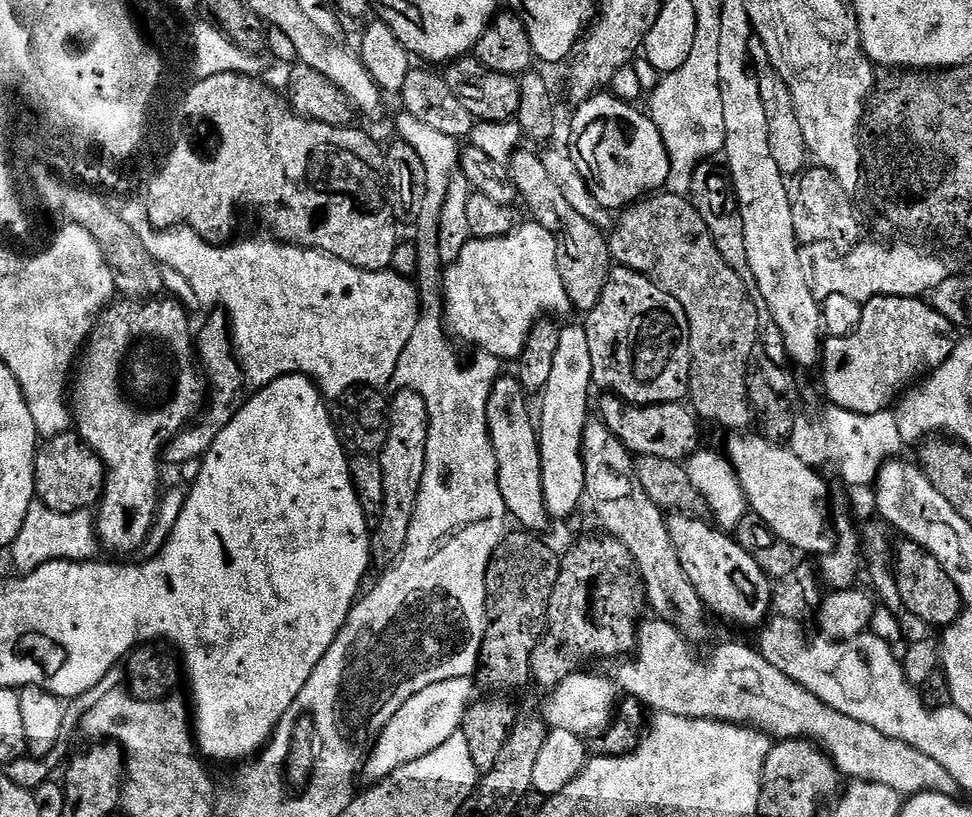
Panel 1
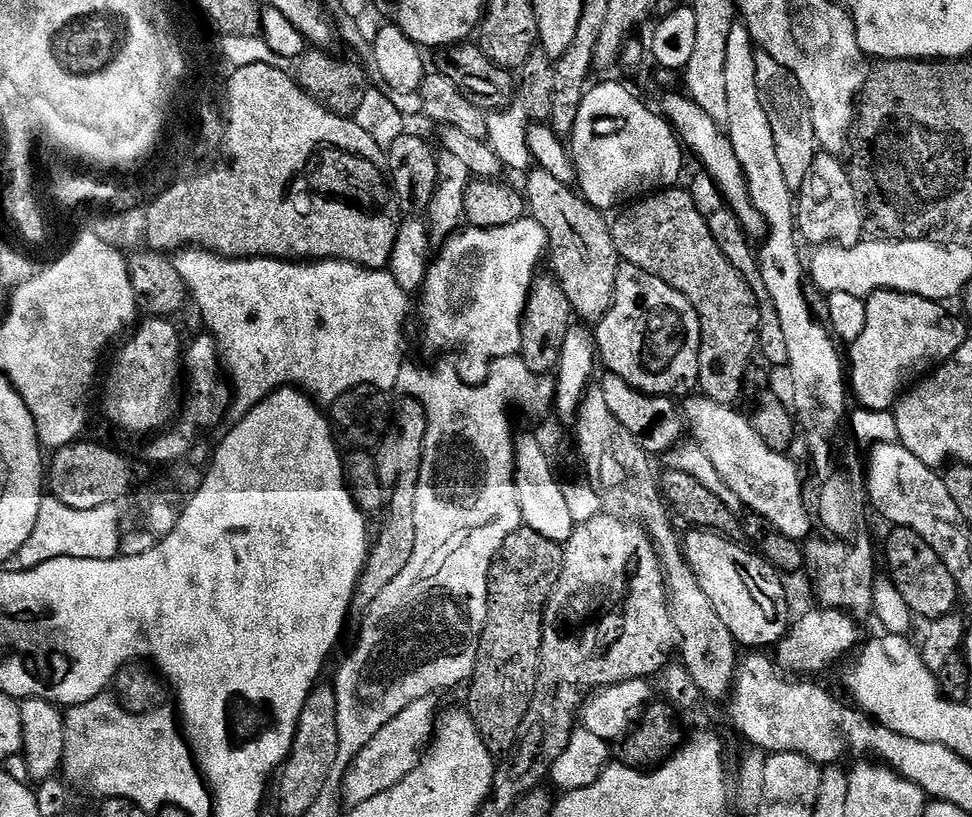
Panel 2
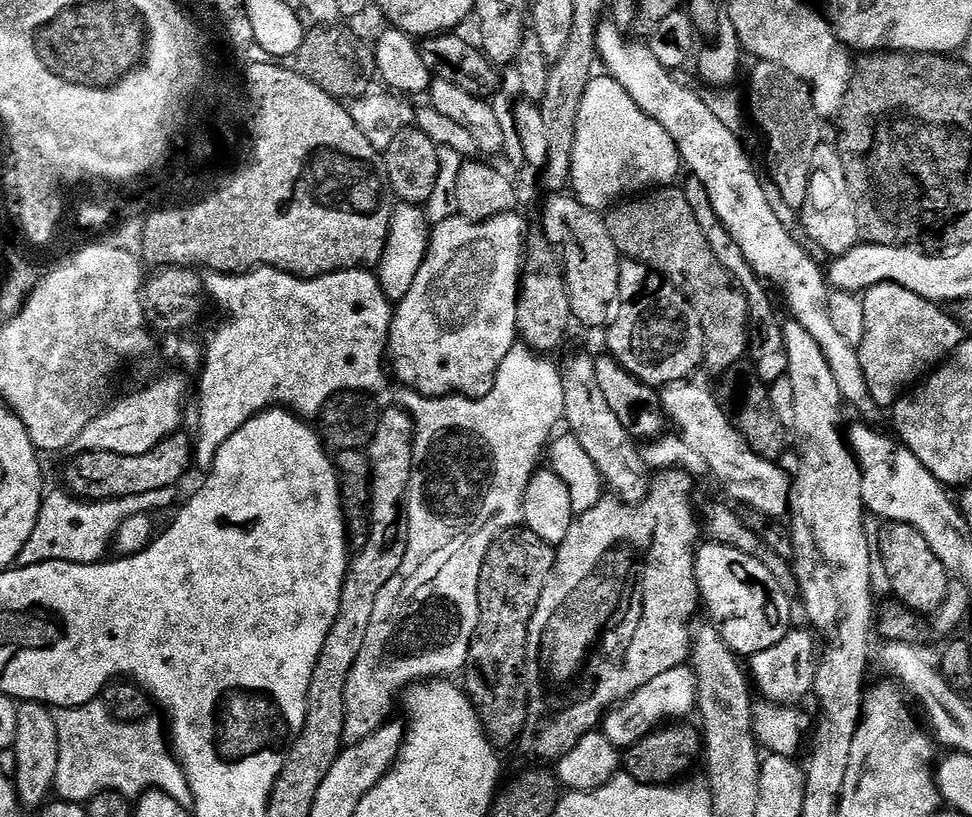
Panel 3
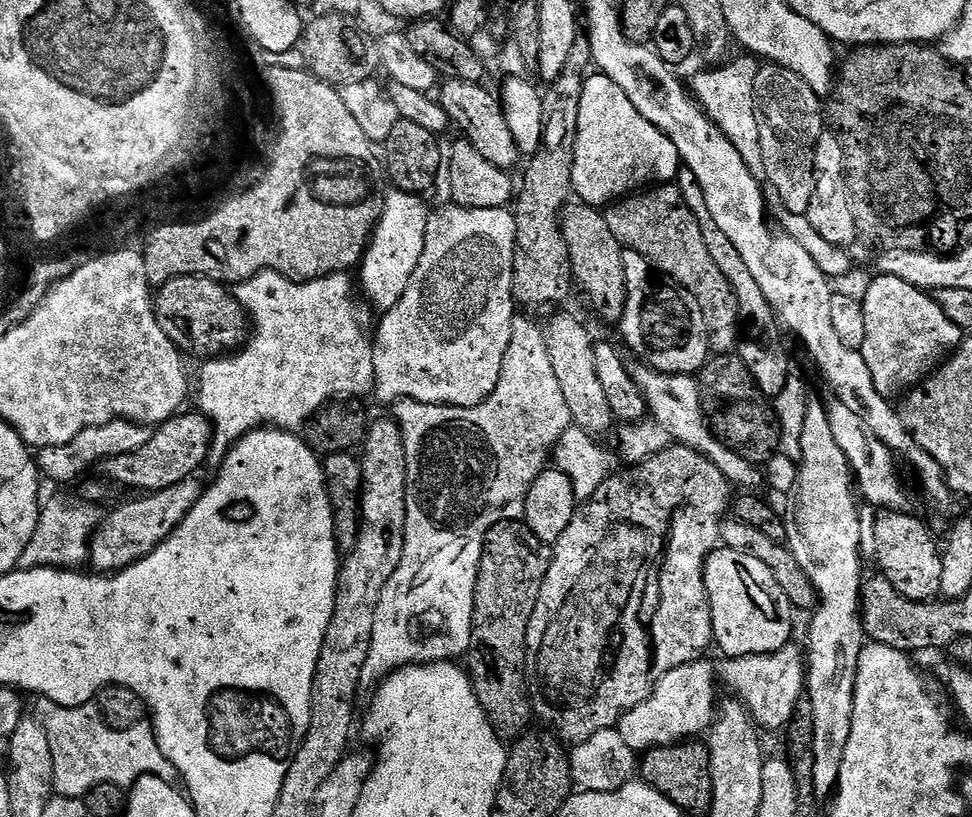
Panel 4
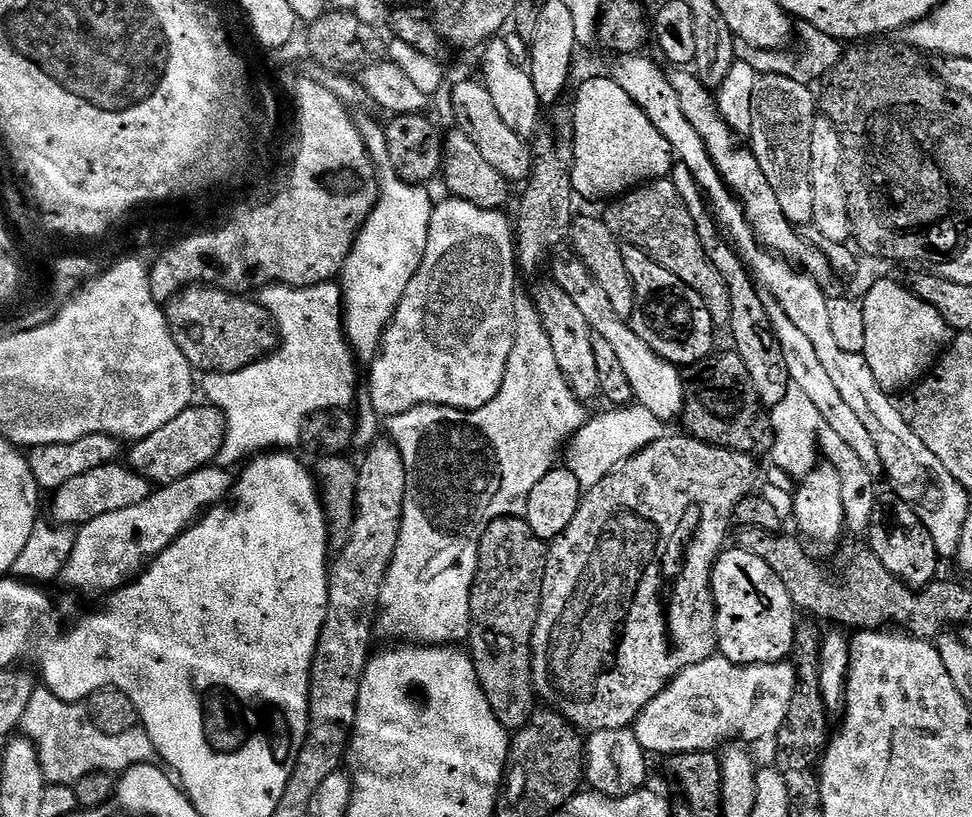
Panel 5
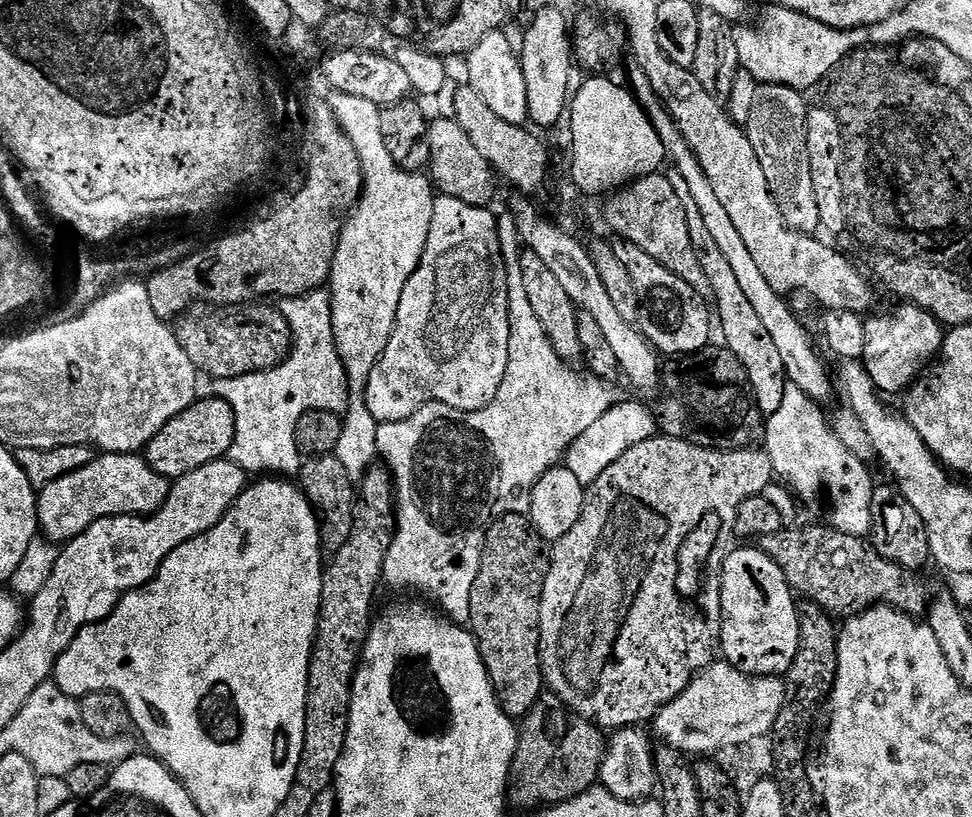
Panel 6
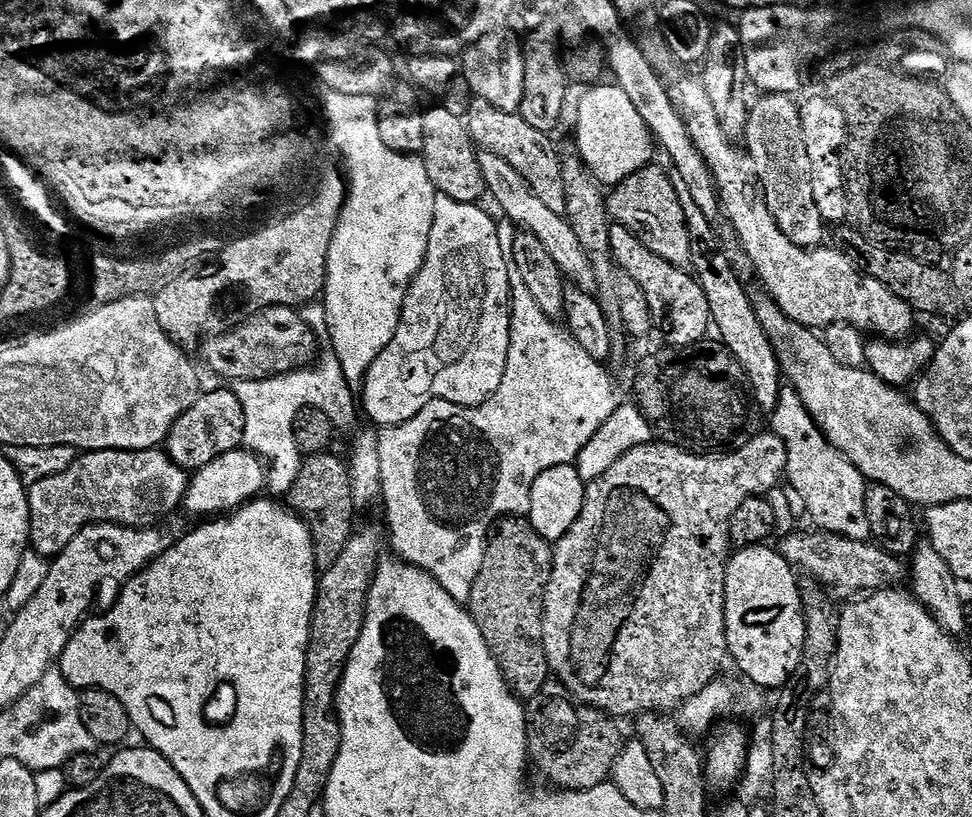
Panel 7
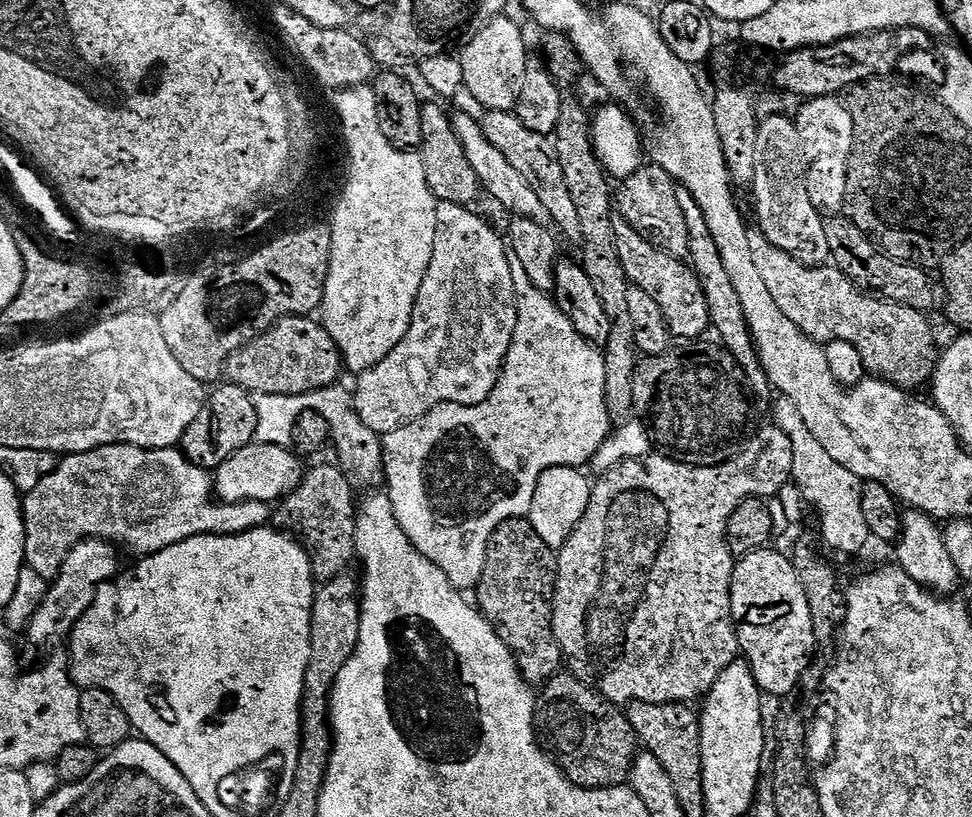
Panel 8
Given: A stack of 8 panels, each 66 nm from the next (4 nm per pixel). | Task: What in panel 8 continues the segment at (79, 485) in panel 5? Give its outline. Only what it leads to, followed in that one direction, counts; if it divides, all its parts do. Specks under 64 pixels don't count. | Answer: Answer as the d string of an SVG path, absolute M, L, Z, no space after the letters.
M111 442L89 452L65 455L56 468L34 486L34 490L26 493L22 503L24 563L46 582L55 580L70 549L84 540L107 540L121 549L137 552L137 557L147 558L166 550L166 546L195 536L233 536L263 528L270 520L269 505L263 500L225 504L214 498L214 480L209 469L192 463L179 447L139 448L133 444Z

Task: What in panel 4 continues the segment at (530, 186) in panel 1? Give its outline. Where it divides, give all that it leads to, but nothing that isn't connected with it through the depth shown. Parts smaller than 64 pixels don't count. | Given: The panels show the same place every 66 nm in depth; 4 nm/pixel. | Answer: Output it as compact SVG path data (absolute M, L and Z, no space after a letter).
M581 202L569 203L560 221L560 232L566 242L575 287L588 295L589 302L600 311L602 319L609 320L612 326L619 325L628 297L626 270L622 266L625 249L620 247L618 238L610 234L604 212Z

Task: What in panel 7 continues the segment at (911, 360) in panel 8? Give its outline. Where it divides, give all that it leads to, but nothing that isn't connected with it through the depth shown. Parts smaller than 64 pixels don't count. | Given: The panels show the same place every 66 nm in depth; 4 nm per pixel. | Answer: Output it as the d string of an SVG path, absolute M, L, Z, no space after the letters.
M676 76L673 80L670 80L668 84L668 93L670 98L674 102L674 106L680 112L680 117L686 122L688 129L690 130L690 138L694 142L694 146L698 146L698 150L702 154L702 158L706 163L708 163L708 168L712 172L712 181L716 184L716 191L720 193L720 210L721 213L732 223L732 228L736 231L736 236L740 239L739 247L743 250L744 253L748 256L748 262L751 268L751 271L754 273L757 272L760 275L760 280L762 283L768 287L767 295L771 299L776 301L778 307L781 311L784 312L784 315L788 317L789 320L795 322L795 324L800 324L804 328L810 328L813 330L823 330L829 328L832 324L849 324L858 329L859 332L865 334L871 334L873 332L873 337L886 340L886 341L903 341L905 338L911 337L913 335L912 323L915 320L918 320L917 313L912 311L912 308L907 304L902 298L898 298L898 294L894 294L885 284L878 282L872 276L865 276L855 264L852 264L844 254L842 254L834 246L828 246L828 248L823 248L823 246L817 246L814 248L803 248L798 246L794 242L790 242L790 238L786 238L786 234L782 234L782 230L778 230L778 224L774 222L772 217L772 211L766 206L764 201L764 194L760 190L760 181L756 178L756 167L752 161L752 157L748 155L747 151L743 147L735 148L733 141L726 134L726 130L722 130L722 122L718 122L718 114L714 114L714 106L710 103L710 94L706 94L704 89L703 79L697 78L696 80L692 76Z

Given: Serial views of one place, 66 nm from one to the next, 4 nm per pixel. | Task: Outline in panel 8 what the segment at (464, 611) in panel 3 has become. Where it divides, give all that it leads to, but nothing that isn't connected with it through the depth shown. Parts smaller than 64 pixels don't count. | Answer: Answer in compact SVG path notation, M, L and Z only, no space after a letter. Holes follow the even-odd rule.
M522 274L513 275L512 291L514 293L516 325L513 328L511 325L508 353L492 393L481 404L471 406L440 404L429 410L425 416L419 416L418 419L411 420L406 426L387 433L382 440L384 445L384 484L392 503L392 512L398 518L398 526L402 526L406 538L413 546L426 558L430 558L430 562L434 562L434 566L438 566L438 570L442 570L442 574L446 574L446 578L450 578L452 585L461 590L475 589L476 583L480 581L488 553L488 539L494 534L496 527L507 520L527 517L534 498L536 483L542 473L548 468L580 468L584 464L587 465L610 435L610 427L608 428L610 419L604 394L606 372L603 366L603 351L598 350L597 345L590 343L586 338L582 338L582 334L578 334L578 330L574 330L570 318L566 318L566 314L562 314L555 299L549 293L535 288L530 282L530 278L526 278ZM448 516L456 516L456 528L444 528L448 524Z

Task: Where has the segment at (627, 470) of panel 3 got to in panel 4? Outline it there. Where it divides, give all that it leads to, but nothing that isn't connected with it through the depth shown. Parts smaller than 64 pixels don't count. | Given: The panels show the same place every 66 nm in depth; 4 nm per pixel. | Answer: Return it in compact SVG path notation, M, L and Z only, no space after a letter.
M557 311L557 316L546 324L550 363L554 365L554 374L558 374L558 386L562 386L562 395L570 406L572 423L583 432L600 434L608 432L614 425L614 417L610 410L610 402L606 399L604 387L598 379L598 369L594 363L594 350L597 341L592 340L588 328L576 316L568 312Z

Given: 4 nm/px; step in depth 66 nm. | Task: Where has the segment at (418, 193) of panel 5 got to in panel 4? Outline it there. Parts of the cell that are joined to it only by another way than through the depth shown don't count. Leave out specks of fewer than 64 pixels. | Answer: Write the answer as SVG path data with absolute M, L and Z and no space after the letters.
M389 191L382 218L377 222L376 231L373 232L368 249L364 251L364 258L358 265L359 291L363 299L368 299L367 303L373 309L380 308L381 313L389 312L391 308L398 306L424 253L430 208L420 200L423 199L415 192Z

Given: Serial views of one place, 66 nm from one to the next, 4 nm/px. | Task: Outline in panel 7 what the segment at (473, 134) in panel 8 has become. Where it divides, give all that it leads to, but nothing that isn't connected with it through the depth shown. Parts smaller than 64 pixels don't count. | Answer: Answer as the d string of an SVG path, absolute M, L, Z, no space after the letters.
M480 152L478 158L485 189L489 197L492 196L502 208L504 212L502 214L511 220L515 227L534 234L542 242L542 246L549 251L550 258L554 259L560 272L571 285L582 289L583 292L595 293L597 278L594 275L593 266L567 219L554 213L554 210L547 209L539 201L538 196L530 190L522 176L512 166L507 165L502 158L489 152Z

